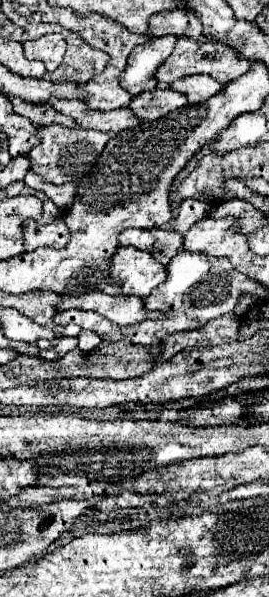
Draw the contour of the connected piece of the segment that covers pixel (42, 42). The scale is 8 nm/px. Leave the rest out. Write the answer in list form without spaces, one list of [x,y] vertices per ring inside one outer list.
[[[46,35],[36,41],[24,43],[24,55],[28,59],[42,61],[48,73],[52,73],[62,63],[64,51],[66,51],[66,41],[62,39],[62,35]]]

